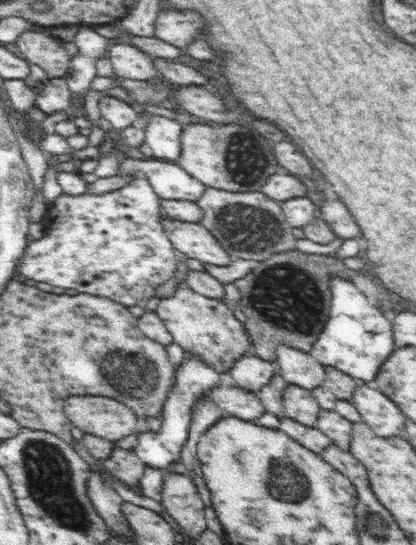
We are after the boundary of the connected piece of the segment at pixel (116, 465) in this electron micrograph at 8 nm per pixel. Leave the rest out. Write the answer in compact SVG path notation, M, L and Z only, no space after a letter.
M113 447L111 457L103 461L105 469L120 480L127 487L137 485L144 475L146 465L139 459L135 451L125 451L121 447Z

